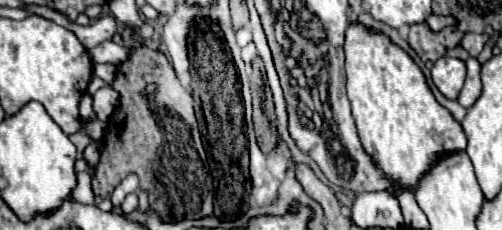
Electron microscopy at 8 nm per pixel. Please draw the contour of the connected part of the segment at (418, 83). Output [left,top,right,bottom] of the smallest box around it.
[344,23,466,193]

